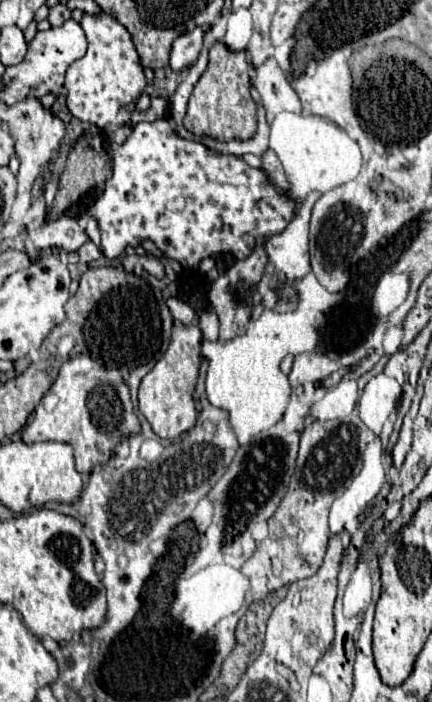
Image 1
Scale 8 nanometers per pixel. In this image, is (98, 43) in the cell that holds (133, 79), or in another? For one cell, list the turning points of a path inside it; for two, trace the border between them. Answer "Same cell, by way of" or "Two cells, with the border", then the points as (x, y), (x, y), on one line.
Same cell, by way of (115, 62)

